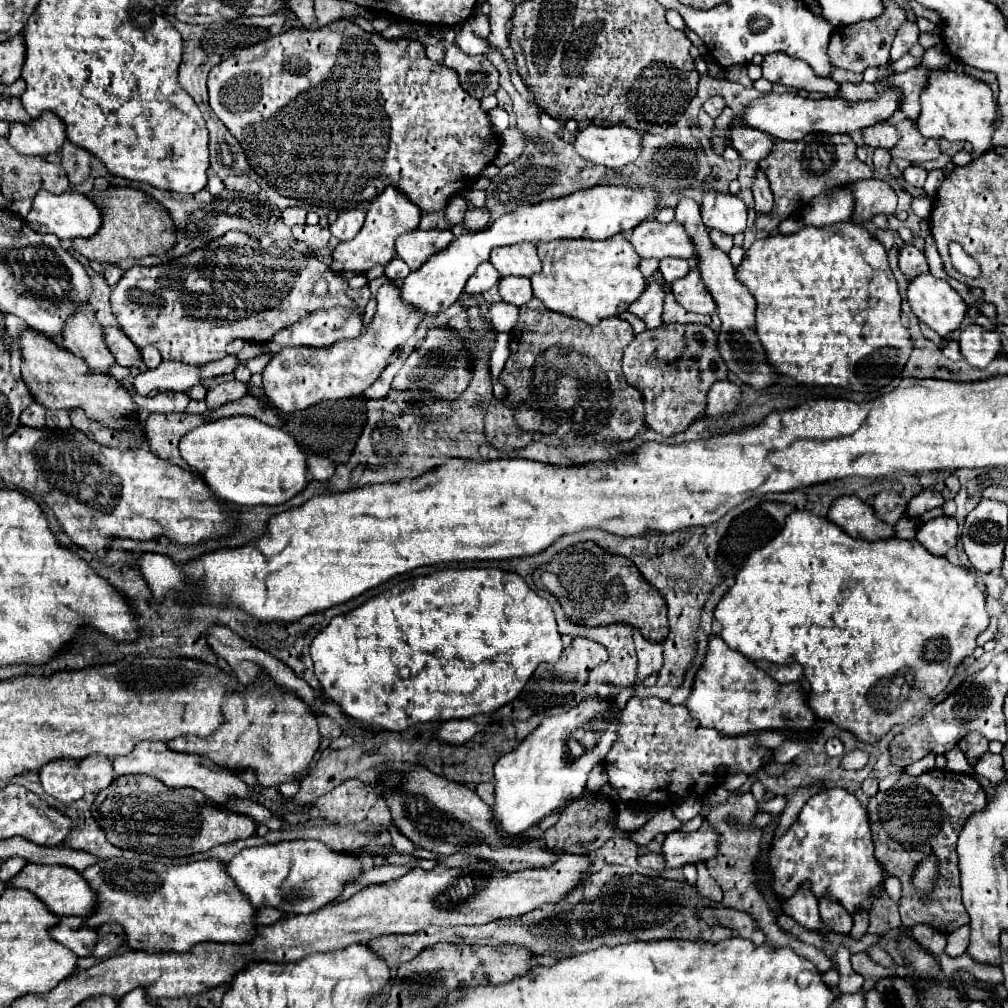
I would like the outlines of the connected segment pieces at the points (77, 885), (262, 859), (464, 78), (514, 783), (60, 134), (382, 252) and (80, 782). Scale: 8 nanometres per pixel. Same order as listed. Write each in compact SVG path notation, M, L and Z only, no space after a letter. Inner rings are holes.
M28 863L12 881L12 887L24 887L38 895L46 907L56 913L58 917L90 917L96 909L96 891L82 879L82 875L70 867L64 865L38 865L38 863Z
M296 839L296 841L280 841L274 845L260 845L260 847L244 849L228 863L228 873L236 881L238 889L250 897L250 903L254 907L276 907L290 915L308 915L308 913L314 913L318 909L332 905L342 895L342 889L348 883L354 883L362 877L364 865L360 863L356 855L334 851L322 841Z
M448 45L442 65L458 73L464 91L476 99L484 99L498 91L498 69L484 55L464 55L456 45Z
M586 695L576 707L566 713L546 717L514 751L502 755L494 765L494 781L496 781L496 805L492 807L494 823L500 831L508 835L522 835L528 827L540 823L550 813L564 809L572 799L578 799L584 791L588 773L594 765L602 763L614 741L618 739L618 719L620 709L614 705L612 695ZM596 723L602 723L602 731L596 729Z
M44 111L44 115L32 119L28 125L12 123L8 133L8 143L22 155L46 157L48 153L58 153L64 141L64 123L50 111Z
M388 185L376 199L372 199L370 209L368 209L368 221L360 229L360 233L346 243L340 243L334 249L334 263L342 271L354 271L354 273L366 273L374 265L384 265L390 259L396 257L394 251L394 239L402 233L414 231L420 223L422 211L416 207L400 189Z
M88 755L88 759L60 759L60 763L48 763L40 769L40 785L56 801L72 803L82 799L86 793L98 793L114 781L116 773L112 761L106 755Z

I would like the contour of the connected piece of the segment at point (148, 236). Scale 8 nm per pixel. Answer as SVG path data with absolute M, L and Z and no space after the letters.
M108 187L104 191L96 191L92 201L102 211L100 231L88 239L74 239L72 249L84 255L90 261L100 263L118 263L126 257L148 257L148 255L164 255L174 245L174 223L168 211L150 195L138 189L128 187Z

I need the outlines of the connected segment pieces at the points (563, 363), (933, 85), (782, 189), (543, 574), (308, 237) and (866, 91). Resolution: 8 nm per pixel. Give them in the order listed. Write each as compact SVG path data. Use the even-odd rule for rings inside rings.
M532 297L528 303L520 307L518 323L510 331L510 359L504 369L504 385L508 387L510 395L506 403L496 403L484 415L488 443L502 453L510 453L520 447L526 447L532 441L544 441L546 445L552 445L552 447L570 447L570 445L584 445L584 443L614 445L614 443L630 441L644 425L640 393L632 389L620 373L620 363L624 353L622 349L632 339L634 339L634 331L624 319L612 317L612 319L600 321L598 327L588 327L584 323L576 323L576 319L568 319L566 315L556 315L554 311L548 311L544 303ZM520 401L552 415L560 423L558 431L552 435L530 435L520 431L514 423L514 409L510 407Z
M932 71L932 79L928 81L928 87L924 87L920 103L922 103L922 113L916 121L916 127L924 137L948 139L952 143L968 141L974 145L976 157L980 157L984 151L992 147L990 139L992 133L996 131L998 101L994 99L992 89L984 81L964 73Z
M812 133L796 143L780 143L776 139L772 155L762 159L760 165L768 173L770 187L774 193L774 207L770 213L758 213L756 227L764 231L776 231L776 227L792 217L792 213L804 209L816 195L838 183L854 183L860 179L870 179L872 169L856 159L856 145L850 135L824 135Z
M592 541L576 543L560 551L550 563L534 571L534 583L538 589L552 593L566 617L576 625L598 627L608 623L628 623L652 643L662 643L670 631L666 599L660 597L656 587L640 575L630 559L612 555Z
M302 225L302 227L294 227L292 231L294 231L296 239L304 241L304 243L306 243L310 249L314 249L314 251L326 247L328 241L330 241L330 231L318 227L318 225L314 225L314 227L310 227L310 225Z
M842 83L840 93L836 97L842 97L842 99L848 99L848 101L864 101L864 99L872 99L872 95L876 95L876 87L872 83Z

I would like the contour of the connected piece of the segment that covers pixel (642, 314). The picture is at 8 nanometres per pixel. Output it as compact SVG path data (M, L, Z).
M658 279L658 281L650 281L650 287L642 293L642 297L636 303L628 307L628 311L638 315L646 323L646 329L656 329L662 323L662 305L664 305L664 287L662 287L662 281Z

